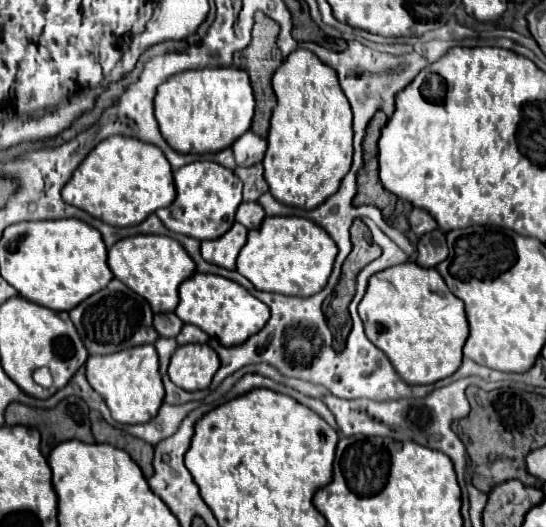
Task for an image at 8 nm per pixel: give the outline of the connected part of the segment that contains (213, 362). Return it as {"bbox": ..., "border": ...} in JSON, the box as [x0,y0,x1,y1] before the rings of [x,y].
{"bbox":[169,344,221,390],"border":[[[187,344],[175,350],[169,364],[169,376],[183,390],[205,390],[219,366],[221,360],[209,344]]]}

